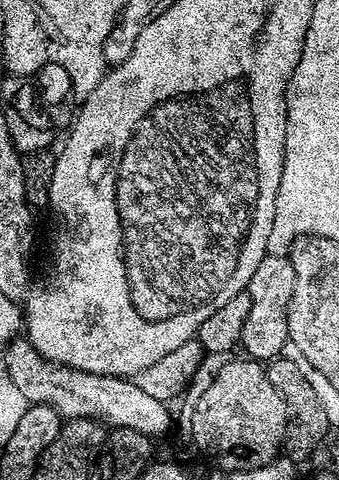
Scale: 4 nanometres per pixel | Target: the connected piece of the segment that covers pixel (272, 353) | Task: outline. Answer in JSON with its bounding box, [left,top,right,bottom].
[241,254,295,361]

